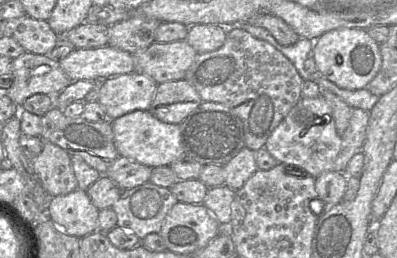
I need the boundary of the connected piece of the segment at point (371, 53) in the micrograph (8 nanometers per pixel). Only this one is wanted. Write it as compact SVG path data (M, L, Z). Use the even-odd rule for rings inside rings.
M340 28L324 33L313 43L312 57L318 73L347 90L366 88L381 68L380 44L365 29Z

